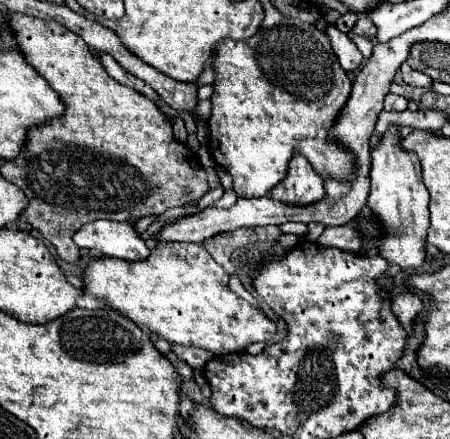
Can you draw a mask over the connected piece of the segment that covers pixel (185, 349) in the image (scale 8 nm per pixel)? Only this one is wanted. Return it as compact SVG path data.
M172 344L170 350L182 360L186 362L190 368L196 368L200 370L208 360L212 360L212 352L208 350L202 350L202 348L196 348L196 346L180 346L180 344Z

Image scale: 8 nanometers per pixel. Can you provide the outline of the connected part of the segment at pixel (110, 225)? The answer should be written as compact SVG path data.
M88 222L74 234L74 242L78 248L100 250L104 256L128 262L142 262L150 256L150 250L130 222Z

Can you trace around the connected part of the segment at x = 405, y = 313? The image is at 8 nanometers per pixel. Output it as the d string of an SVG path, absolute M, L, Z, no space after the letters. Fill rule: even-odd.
M414 292L394 294L392 296L392 314L400 322L400 326L406 330L408 336L414 334L414 320L422 312L422 300Z

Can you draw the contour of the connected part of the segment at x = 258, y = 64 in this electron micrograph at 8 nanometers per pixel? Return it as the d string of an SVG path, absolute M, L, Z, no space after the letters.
M268 6L264 14L266 18L256 36L248 40L222 40L216 44L216 58L212 62L216 70L216 92L212 96L210 116L210 154L232 174L234 192L240 198L268 196L268 192L286 178L288 162L294 154L306 156L316 174L324 180L334 178L338 182L352 182L358 174L358 160L354 152L328 138L336 118L350 98L352 80L338 64L326 34L316 30L314 24L284 18L274 6Z

